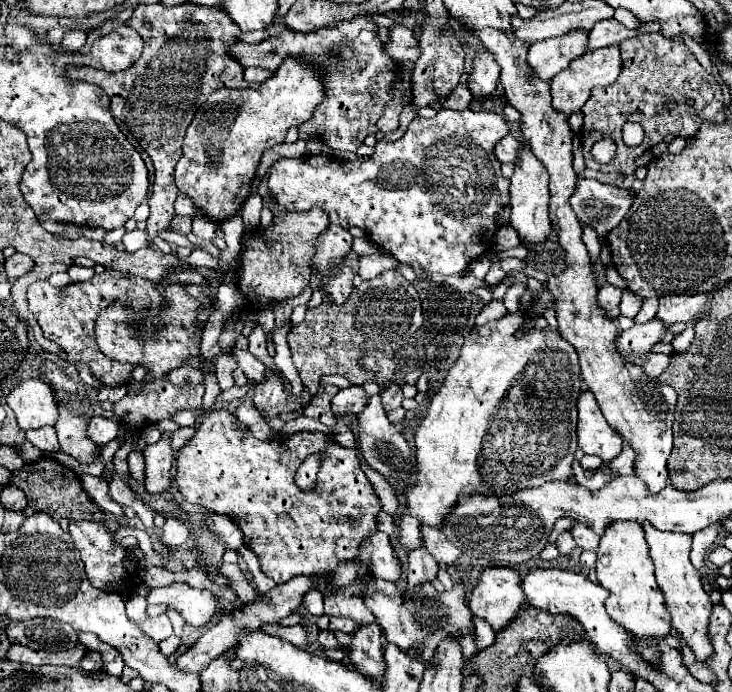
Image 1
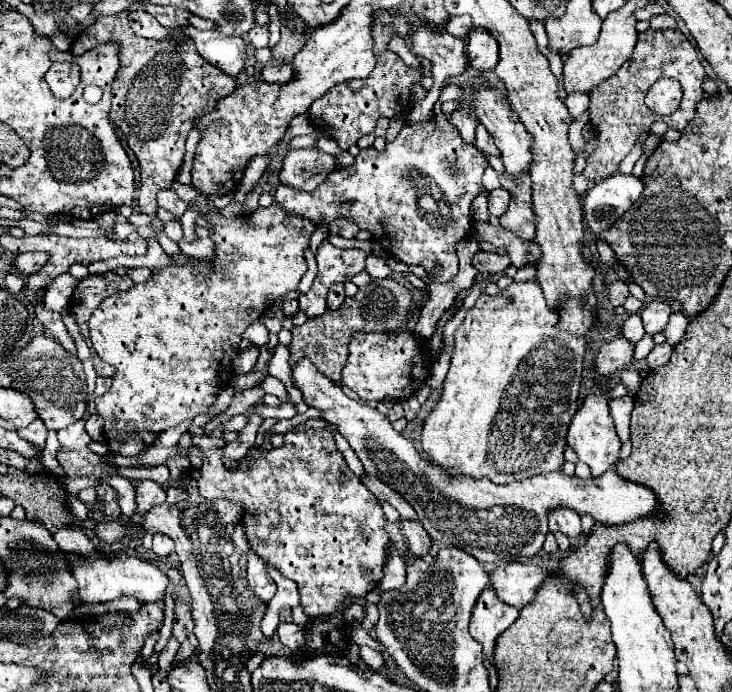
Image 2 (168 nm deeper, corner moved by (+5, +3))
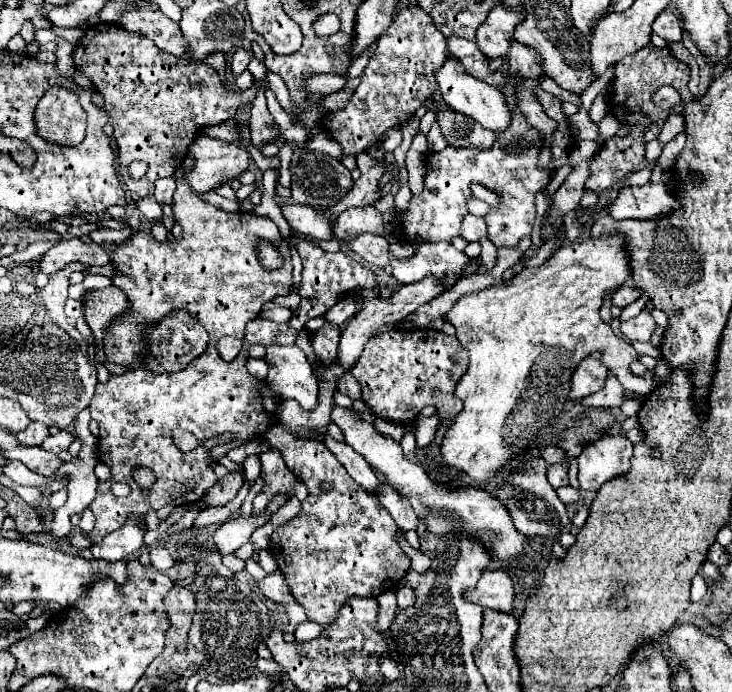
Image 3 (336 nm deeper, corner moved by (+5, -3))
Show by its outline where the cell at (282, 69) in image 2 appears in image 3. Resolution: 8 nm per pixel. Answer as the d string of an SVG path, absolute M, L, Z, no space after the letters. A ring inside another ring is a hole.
M316 74L316 76L310 76L306 80L306 86L304 90L310 92L312 96L326 96L326 94L332 94L332 92L338 92L346 86L344 78L342 76L334 76L334 74Z

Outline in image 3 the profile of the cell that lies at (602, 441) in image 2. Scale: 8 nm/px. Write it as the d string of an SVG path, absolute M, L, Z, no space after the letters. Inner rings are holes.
M602 432L596 440L584 444L578 460L578 482L582 490L598 492L606 480L628 472L632 442L620 434Z

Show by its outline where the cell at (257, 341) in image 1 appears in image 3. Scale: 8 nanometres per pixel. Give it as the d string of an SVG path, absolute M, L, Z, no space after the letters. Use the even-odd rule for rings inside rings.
M248 358L246 368L248 368L248 372L250 372L254 378L258 378L258 380L266 380L266 374L268 374L268 364L266 364L264 360Z

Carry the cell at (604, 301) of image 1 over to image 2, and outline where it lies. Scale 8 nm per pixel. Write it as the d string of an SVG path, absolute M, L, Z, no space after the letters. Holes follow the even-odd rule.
M614 280L612 284L608 284L608 300L612 306L622 306L628 296L630 296L630 290L628 290L626 282Z

